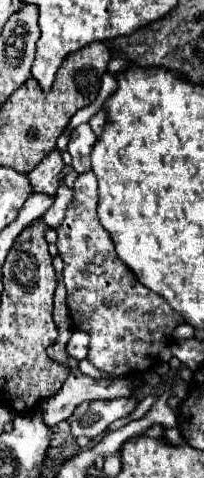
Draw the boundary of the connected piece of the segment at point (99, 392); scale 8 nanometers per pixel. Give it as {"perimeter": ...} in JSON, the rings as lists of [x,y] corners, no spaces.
{"perimeter":[[[68,358],[70,362],[70,376],[62,384],[62,388],[56,392],[56,396],[42,402],[42,418],[48,426],[56,426],[62,420],[68,420],[68,416],[74,412],[76,406],[90,400],[112,400],[112,398],[128,398],[136,390],[136,382],[142,382],[140,378],[100,378],[94,380],[86,374],[82,374],[76,366],[74,358]]]}

